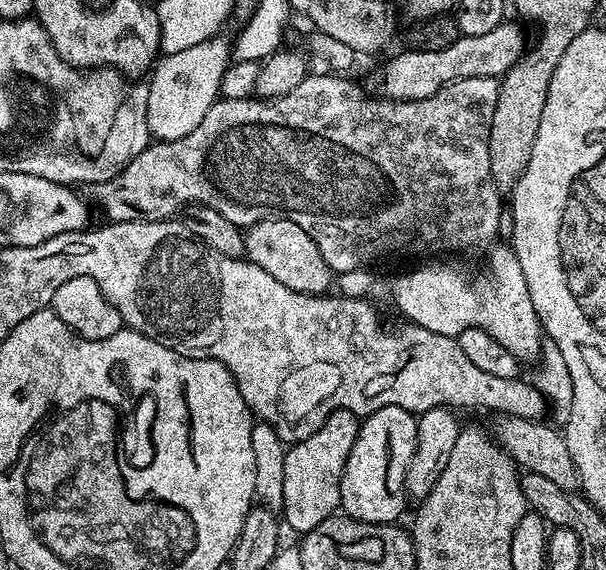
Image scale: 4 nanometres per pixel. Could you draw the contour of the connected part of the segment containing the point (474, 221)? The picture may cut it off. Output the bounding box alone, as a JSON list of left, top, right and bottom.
[91,75,502,274]

